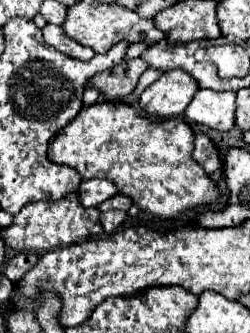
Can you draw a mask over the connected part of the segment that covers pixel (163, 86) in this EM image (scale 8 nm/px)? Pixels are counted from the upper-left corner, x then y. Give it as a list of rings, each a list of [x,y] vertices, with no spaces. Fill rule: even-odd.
[[[167,70],[141,94],[139,104],[153,118],[181,116],[197,90],[195,78],[187,76],[187,72]]]

